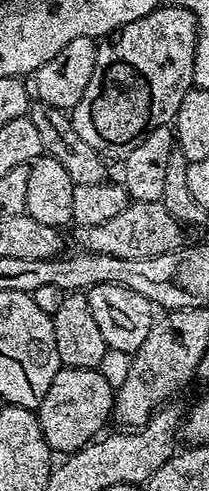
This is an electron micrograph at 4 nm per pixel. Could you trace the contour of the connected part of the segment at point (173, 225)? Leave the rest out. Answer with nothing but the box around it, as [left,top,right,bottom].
[79,201,184,259]

